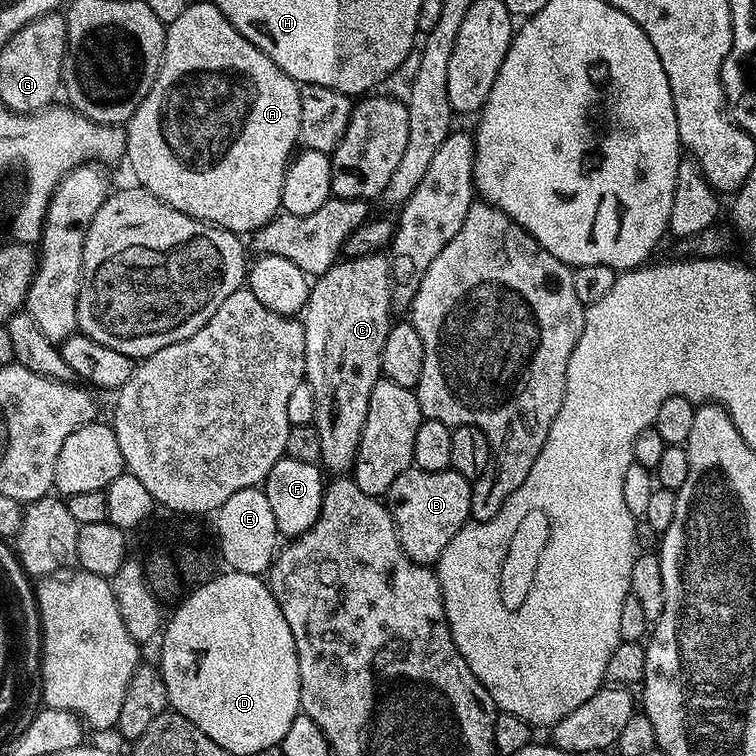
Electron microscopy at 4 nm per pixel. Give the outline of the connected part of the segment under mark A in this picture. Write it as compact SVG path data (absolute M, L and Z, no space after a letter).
M215 2L189 3L188 8L182 10L180 17L174 18L174 22L166 25L166 46L158 70L158 78L154 82L150 94L146 94L146 98L142 98L142 106L138 106L138 110L130 117L126 125L126 160L128 156L128 164L132 167L133 174L136 175L135 183L150 194L154 194L162 202L166 202L174 210L178 210L190 218L202 220L206 224L215 224L217 228L225 228L226 231L237 234L255 232L257 228L267 224L273 216L281 211L280 199L282 198L284 171L288 168L288 161L300 139L298 130L300 90L301 85L288 77L278 66L274 66L274 62L269 56L262 54L262 50L258 50L258 46L250 43L226 19L222 10L218 10Z

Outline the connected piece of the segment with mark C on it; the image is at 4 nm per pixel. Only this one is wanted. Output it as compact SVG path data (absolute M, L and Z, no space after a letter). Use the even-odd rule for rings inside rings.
M384 254L341 259L330 270L315 277L311 285L308 305L302 313L306 334L304 378L314 390L314 425L321 443L319 463L329 473L347 473L356 461L362 426L366 426L366 410L370 410L370 390L374 390L382 378L382 346L386 346L386 334L394 323L393 287L392 266L389 257Z

